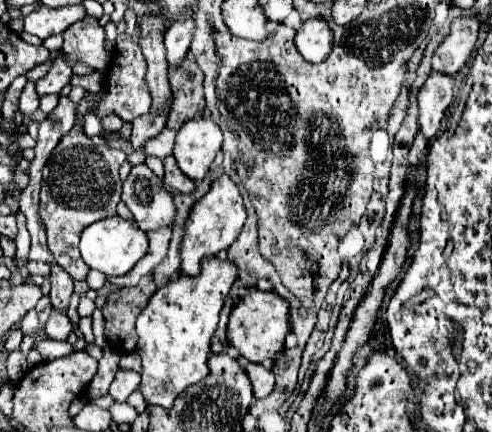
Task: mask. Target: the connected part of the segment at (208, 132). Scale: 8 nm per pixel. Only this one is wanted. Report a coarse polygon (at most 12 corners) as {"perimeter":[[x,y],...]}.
{"perimeter":[[191,118],[177,132],[173,156],[199,182],[221,150],[213,120]]}

